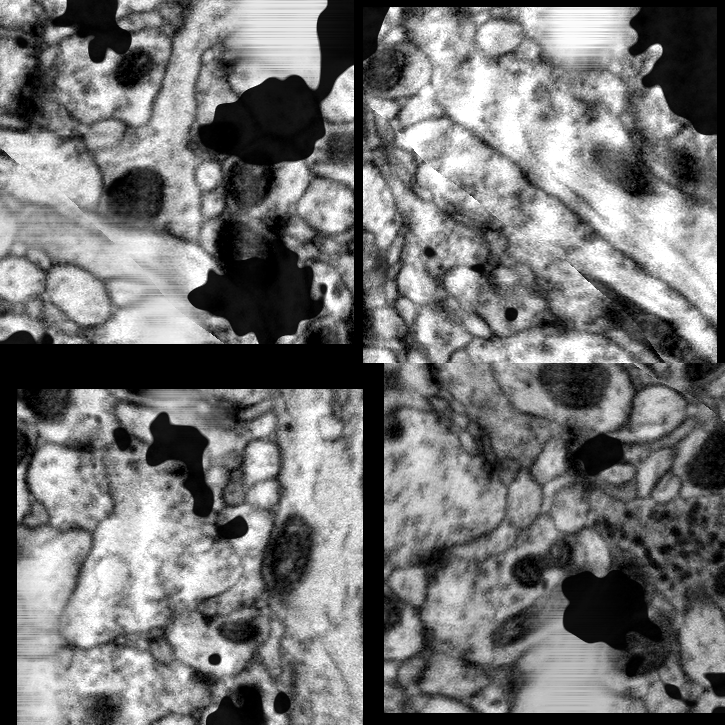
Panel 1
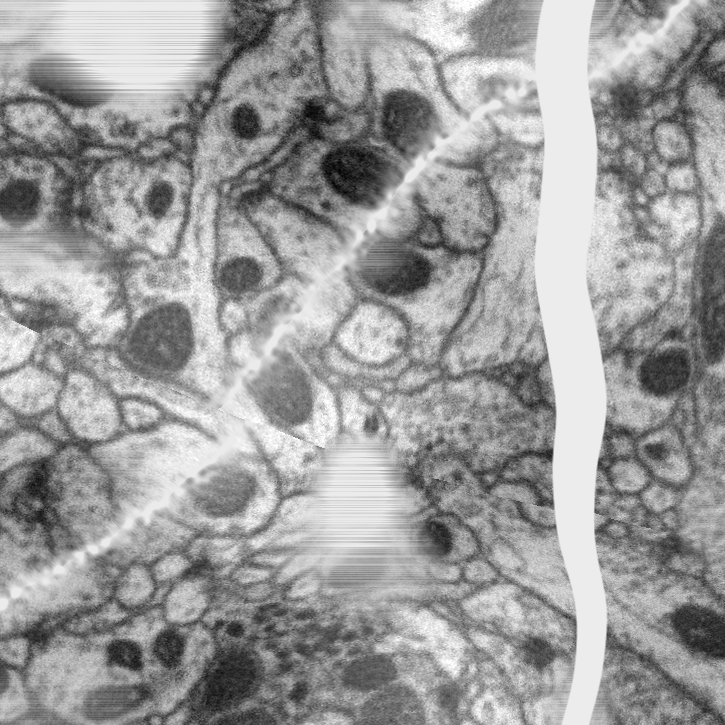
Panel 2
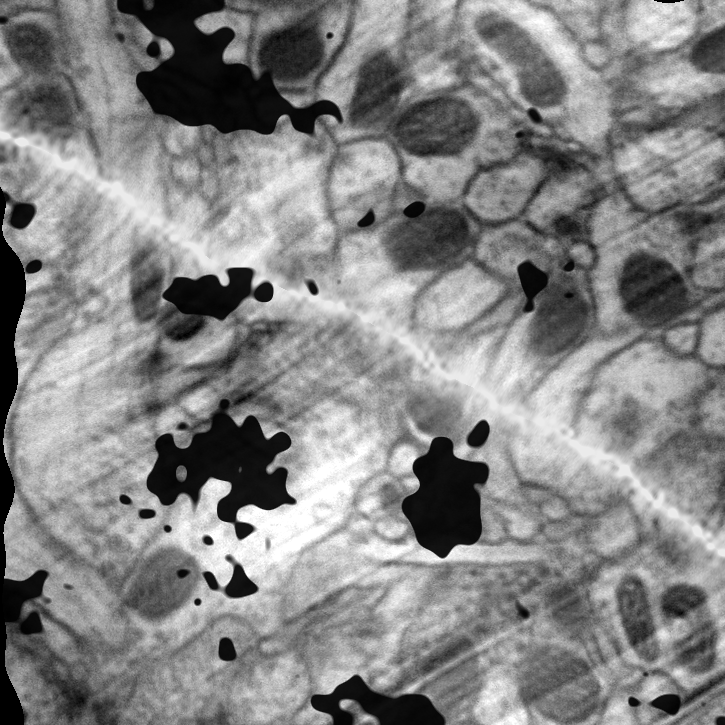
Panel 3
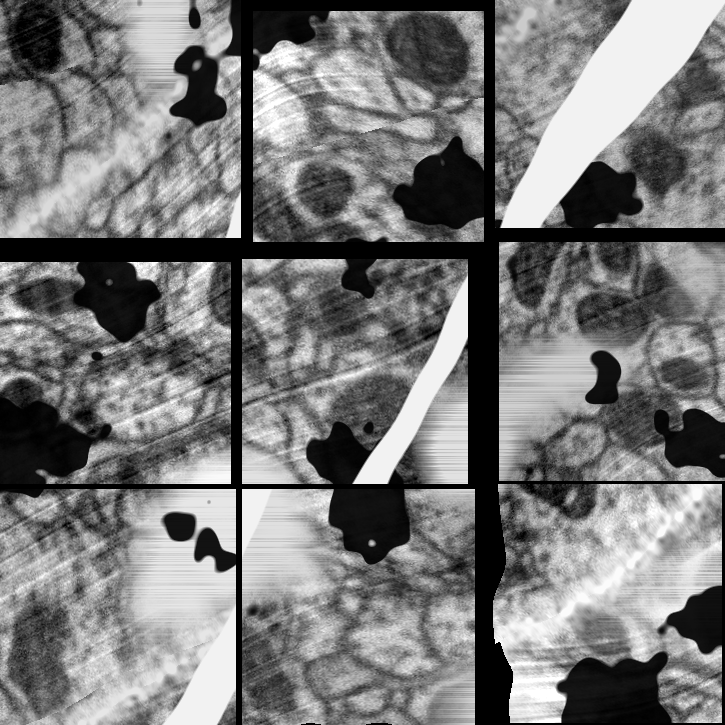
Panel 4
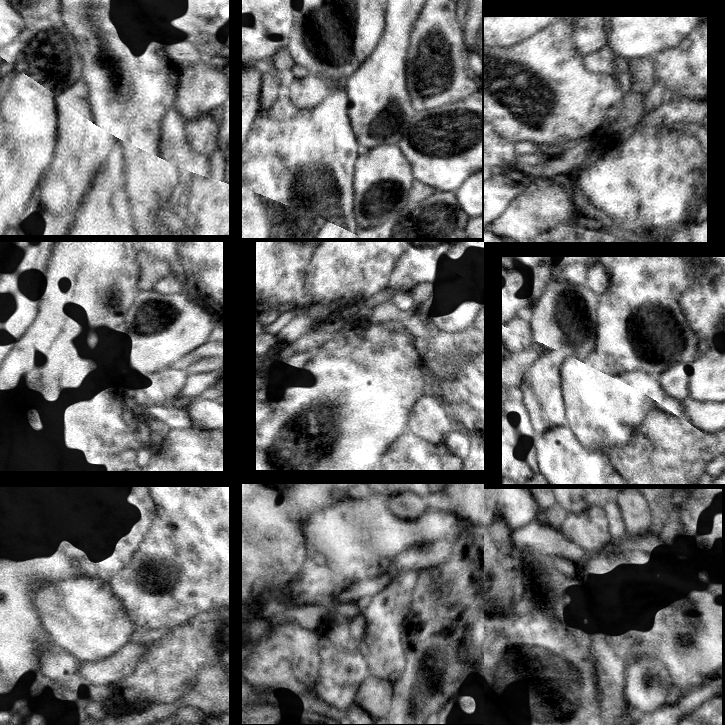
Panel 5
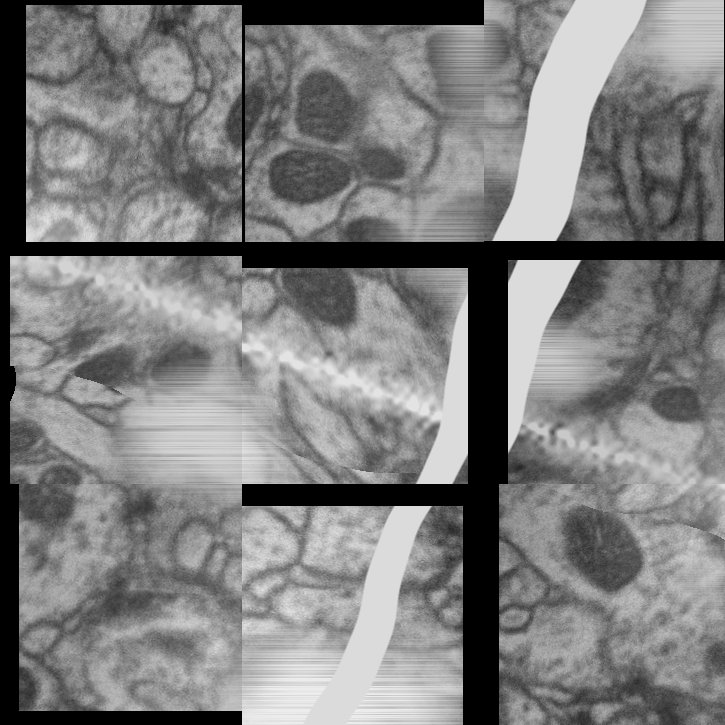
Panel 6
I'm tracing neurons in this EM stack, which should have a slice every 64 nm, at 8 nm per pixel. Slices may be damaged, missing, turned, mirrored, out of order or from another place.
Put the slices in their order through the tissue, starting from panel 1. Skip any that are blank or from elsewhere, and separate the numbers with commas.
1, 2, 3, 4, 5, 6

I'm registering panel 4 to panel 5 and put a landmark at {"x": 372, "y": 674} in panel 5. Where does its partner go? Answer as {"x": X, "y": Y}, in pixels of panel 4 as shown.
{"x": 339, "y": 651}

